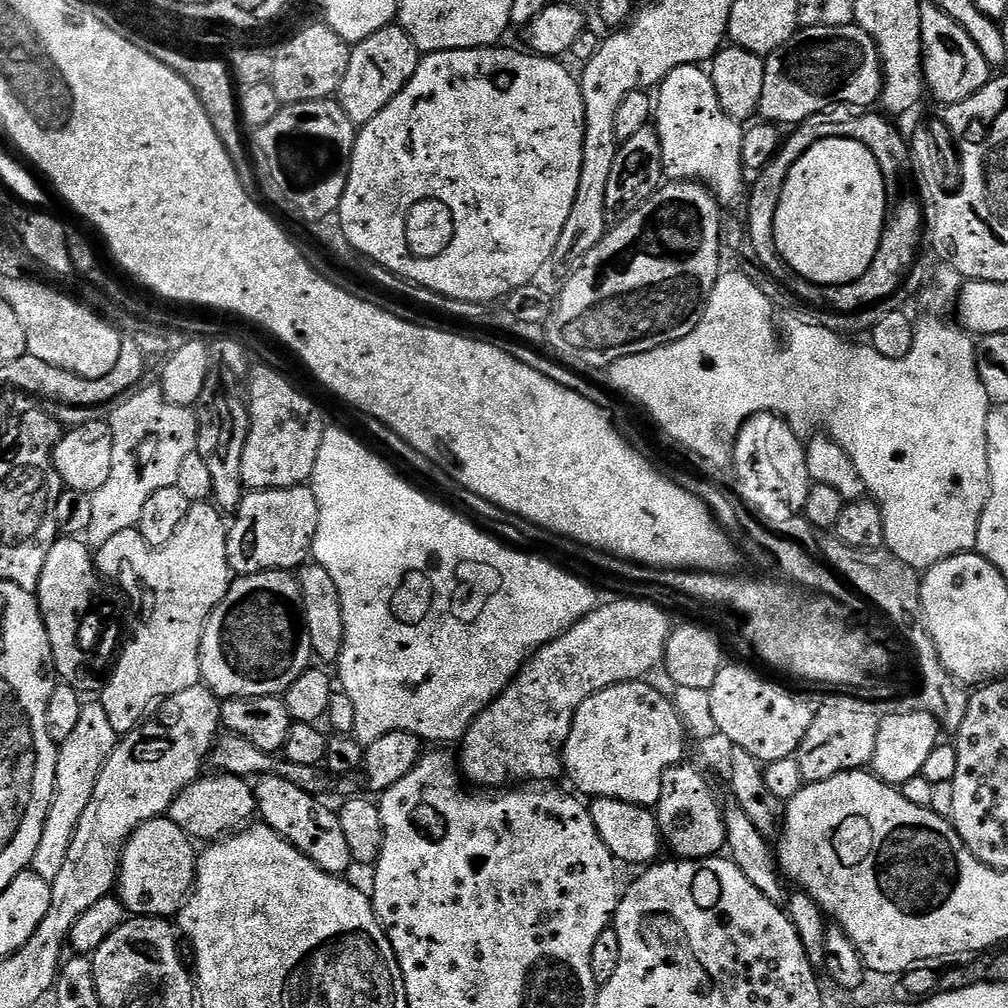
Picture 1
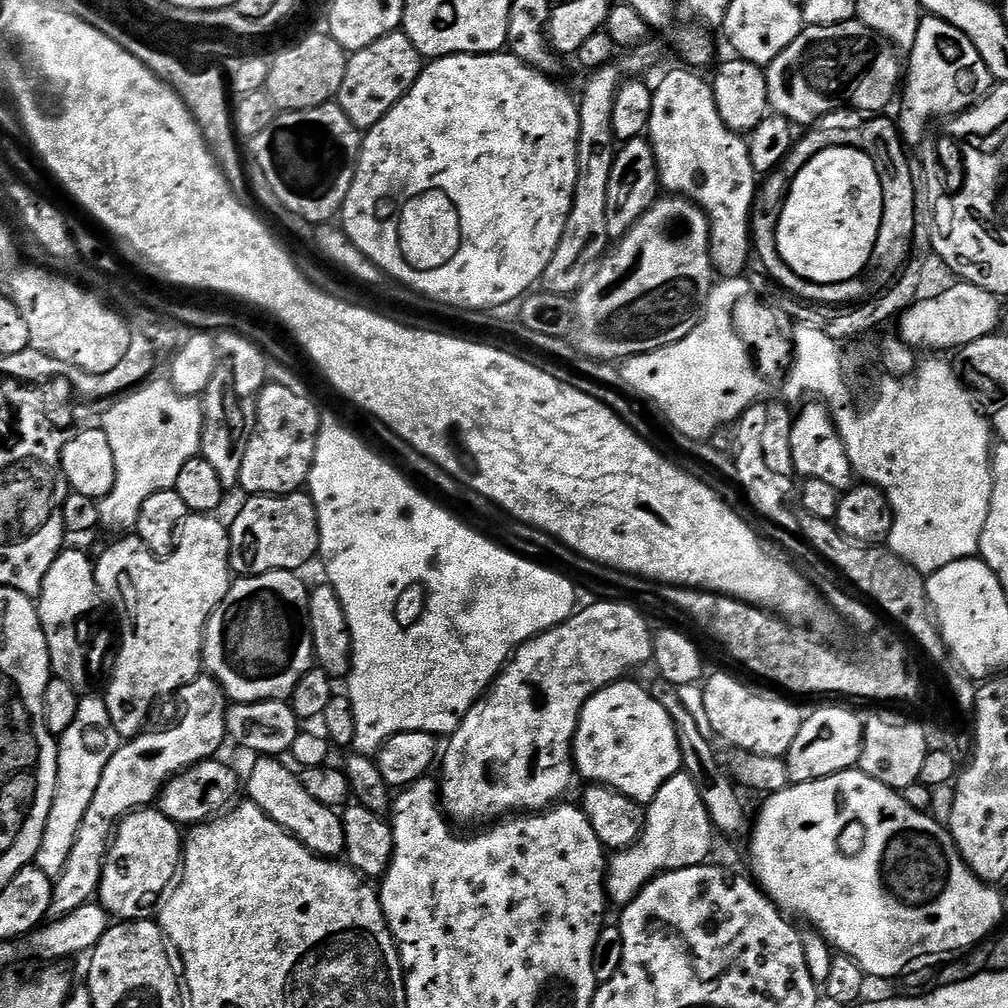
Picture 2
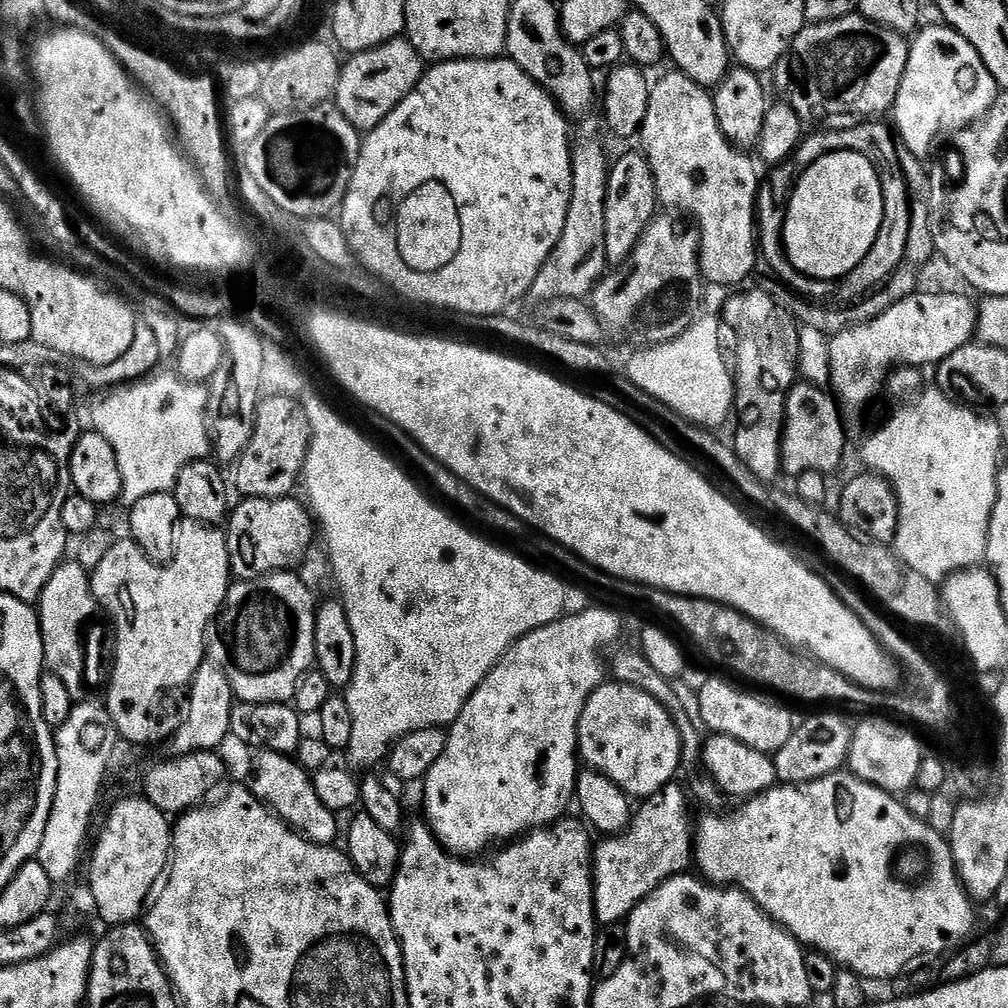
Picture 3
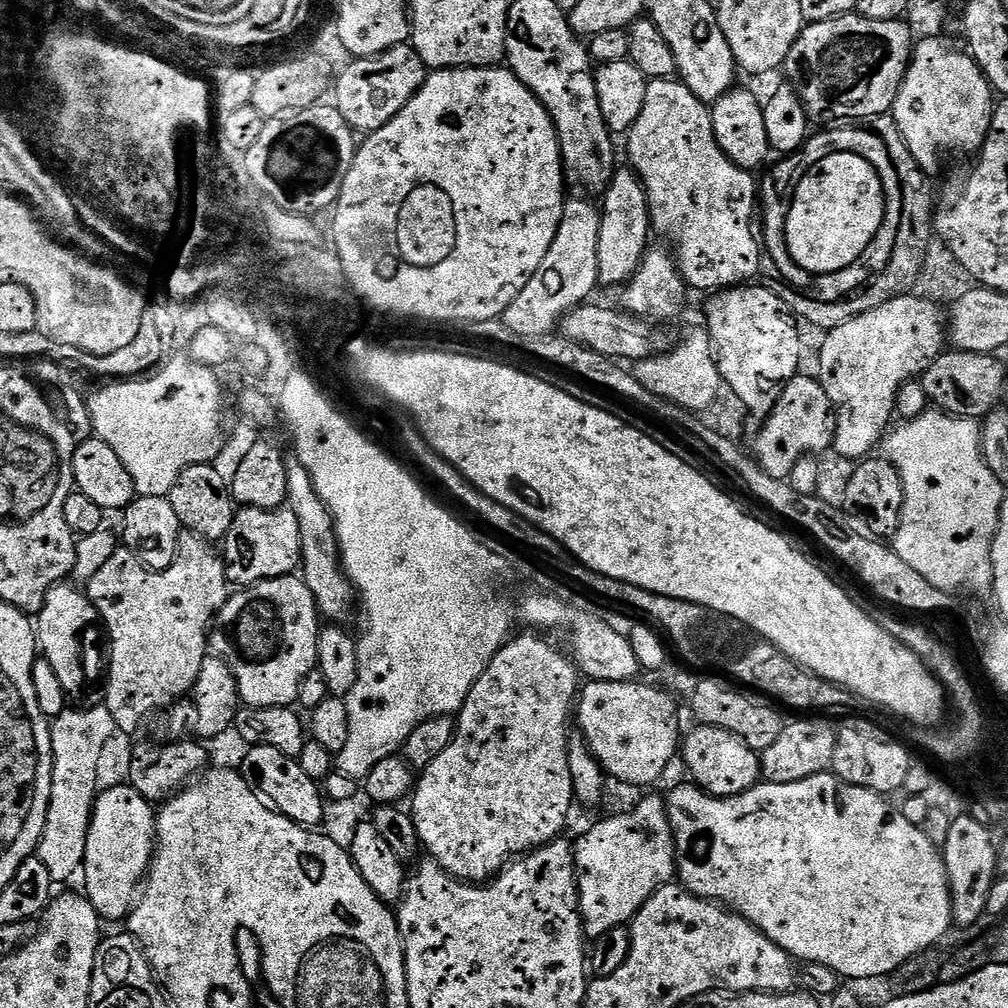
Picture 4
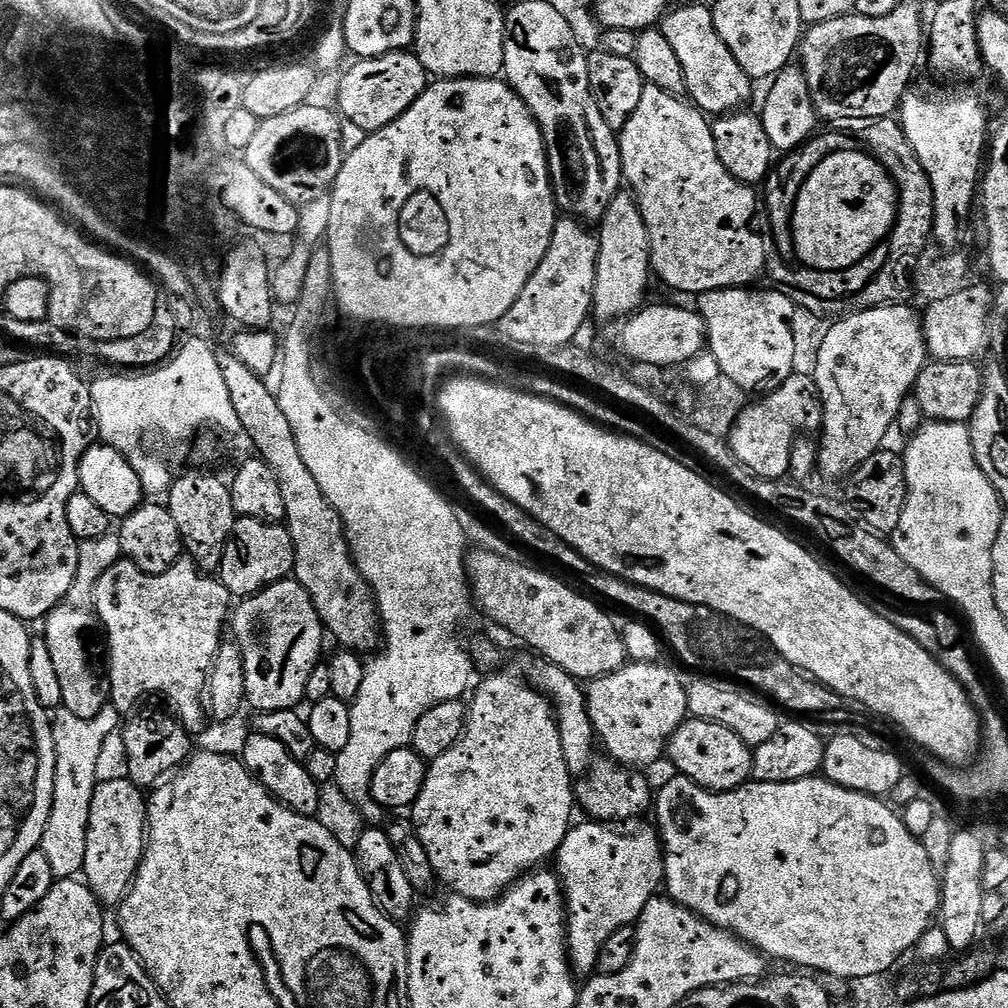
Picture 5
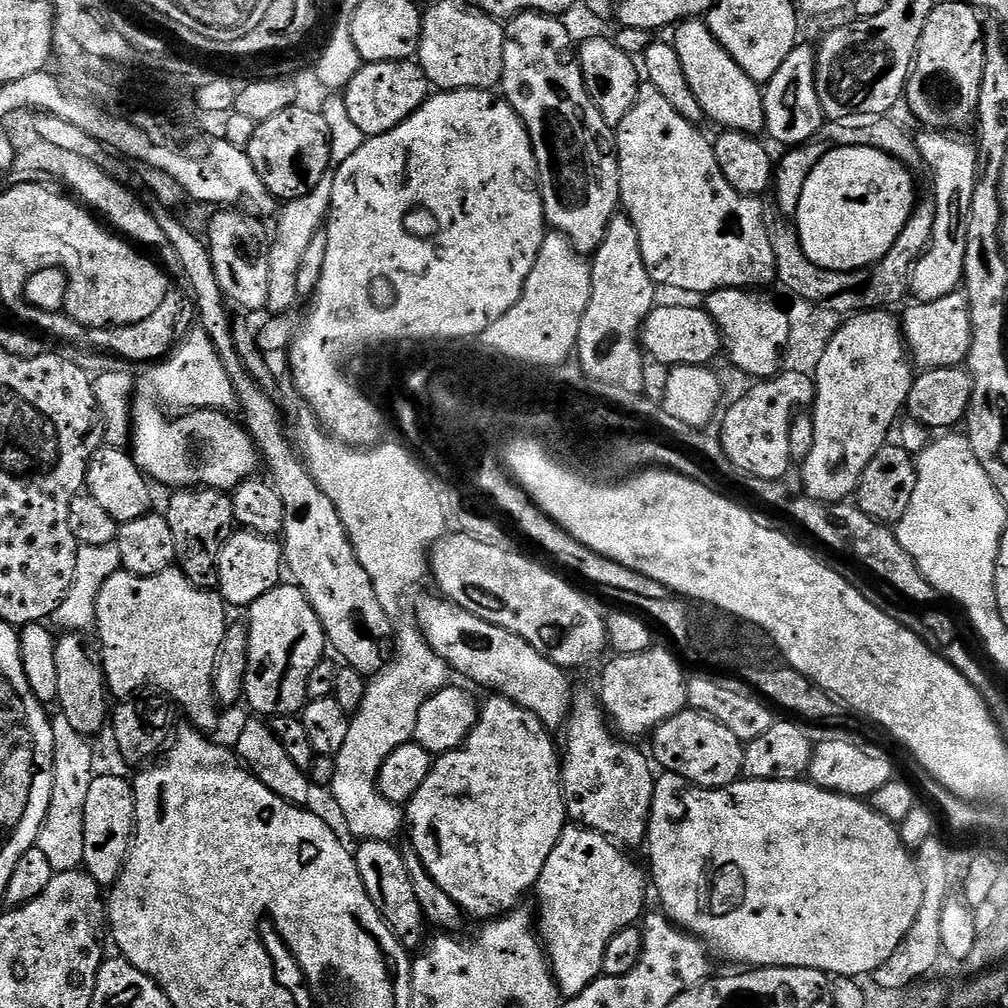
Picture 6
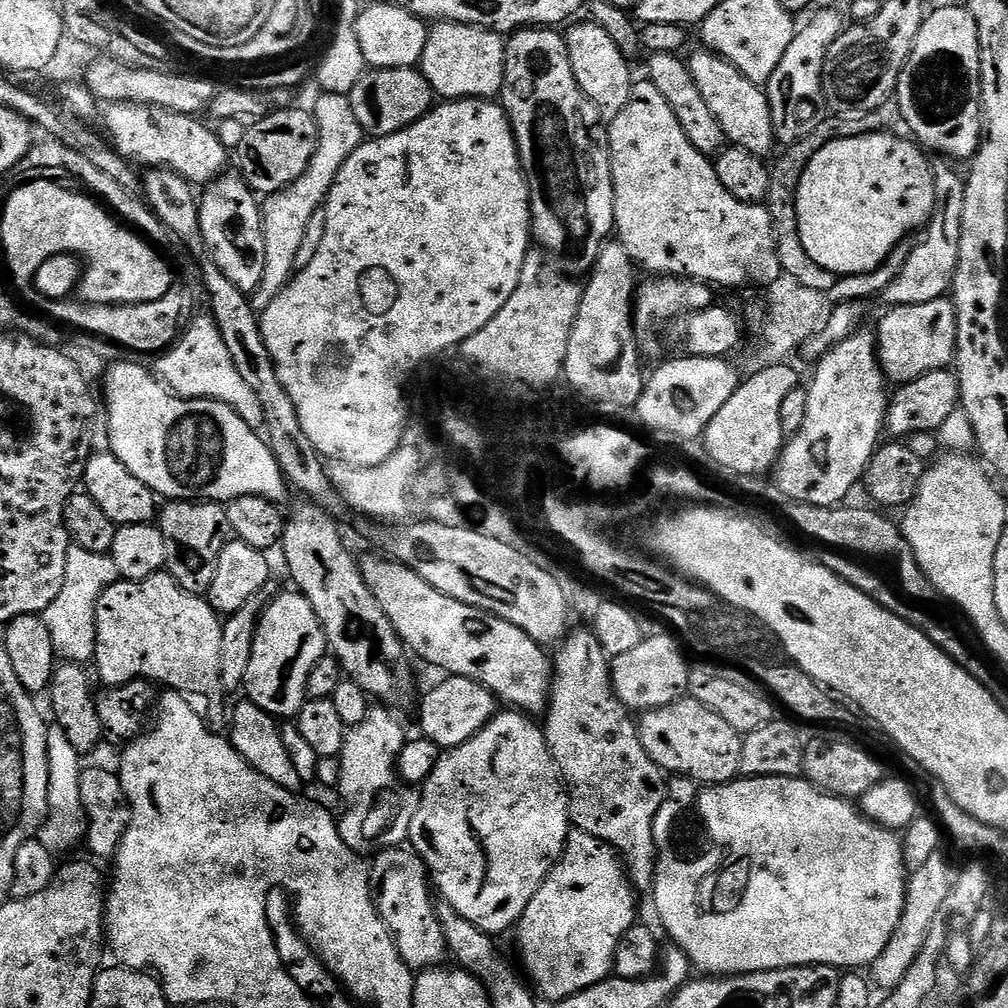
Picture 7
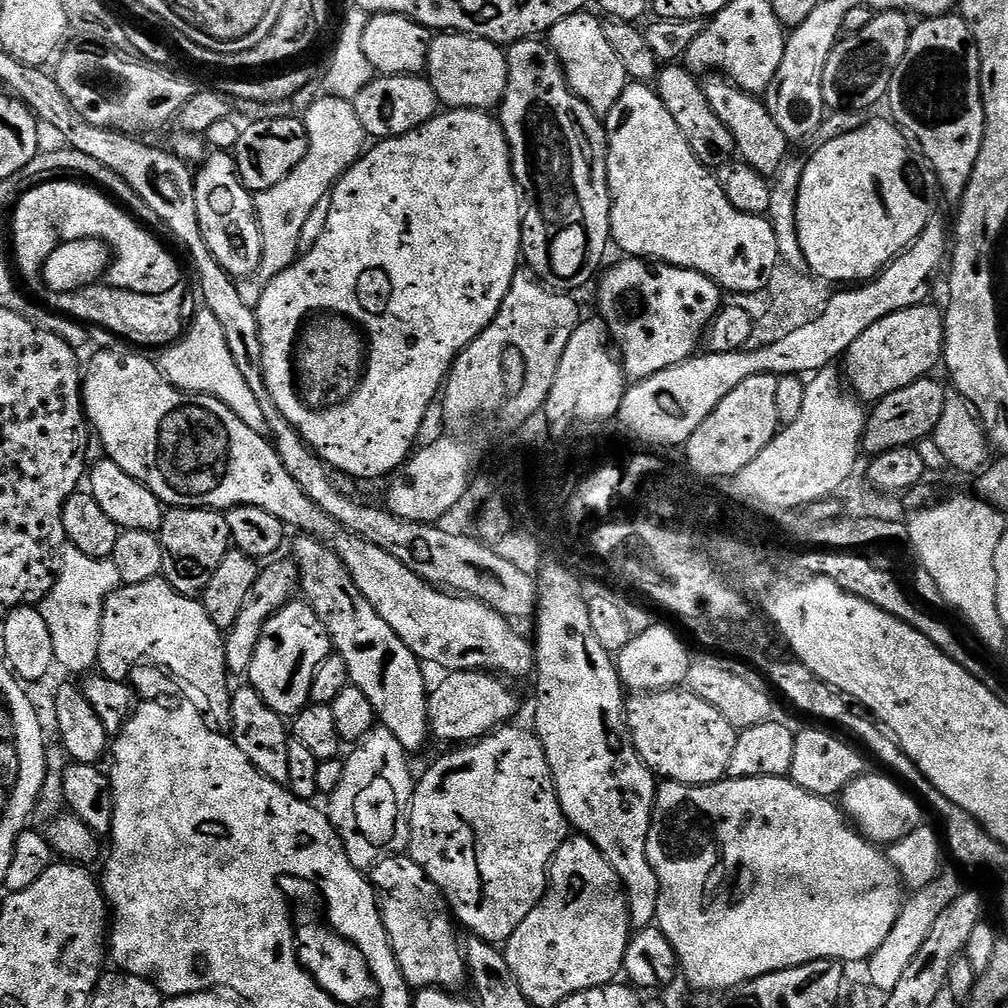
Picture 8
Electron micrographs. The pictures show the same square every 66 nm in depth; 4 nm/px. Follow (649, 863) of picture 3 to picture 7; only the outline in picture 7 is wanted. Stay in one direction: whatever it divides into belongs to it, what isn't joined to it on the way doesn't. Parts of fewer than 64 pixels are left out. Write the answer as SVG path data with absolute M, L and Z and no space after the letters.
M569 831L564 853L553 864L530 906L526 906L526 914L522 914L518 925L520 952L524 955L524 968L531 987L541 997L544 995L548 1000L559 1002L609 979L614 972L618 946L626 930L637 923L636 899L638 896L627 871L611 846L585 832Z

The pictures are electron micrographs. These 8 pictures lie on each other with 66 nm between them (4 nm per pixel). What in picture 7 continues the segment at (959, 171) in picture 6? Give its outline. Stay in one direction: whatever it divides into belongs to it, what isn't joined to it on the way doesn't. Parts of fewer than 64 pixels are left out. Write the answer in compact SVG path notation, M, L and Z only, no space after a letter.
M947 163L935 165L936 210L926 225L924 241L915 243L906 266L902 266L900 277L890 284L882 297L888 306L897 304L921 304L941 299L951 289L952 279L958 266L958 244L962 230L962 198L964 182L961 173L956 173Z

